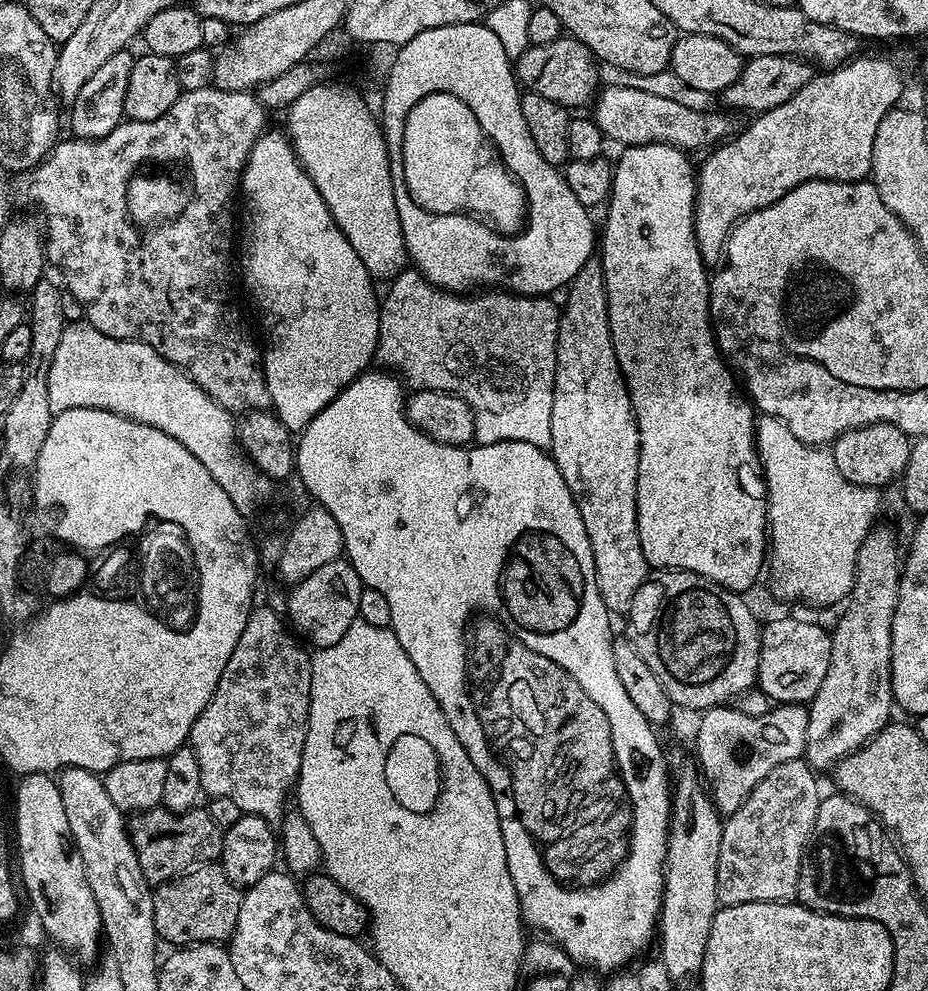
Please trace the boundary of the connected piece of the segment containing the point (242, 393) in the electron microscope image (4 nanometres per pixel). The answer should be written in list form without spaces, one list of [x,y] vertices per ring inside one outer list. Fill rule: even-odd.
[[[215,86],[193,92],[181,91],[174,106],[170,106],[170,110],[162,114],[162,118],[121,122],[112,133],[106,134],[99,140],[61,139],[46,159],[34,168],[31,173],[32,181],[28,184],[28,192],[20,192],[16,196],[20,203],[36,204],[44,213],[45,259],[51,267],[60,266],[66,282],[65,289],[74,294],[84,306],[85,319],[108,337],[141,341],[157,350],[158,354],[162,354],[171,364],[183,368],[207,396],[214,398],[214,402],[218,402],[218,406],[233,414],[262,412],[272,408],[261,345],[256,345],[252,341],[251,334],[246,329],[240,328],[240,312],[236,309],[235,298],[232,297],[232,207],[236,204],[236,196],[242,184],[244,167],[248,165],[248,157],[252,155],[256,139],[265,131],[264,115],[266,115],[264,105],[251,91],[224,92]],[[182,196],[200,196],[200,198],[204,196],[204,244],[202,244],[204,250],[194,252],[194,246],[186,248],[186,240],[180,242],[182,240],[180,220],[176,220],[176,224],[172,226],[172,216],[180,218]]]

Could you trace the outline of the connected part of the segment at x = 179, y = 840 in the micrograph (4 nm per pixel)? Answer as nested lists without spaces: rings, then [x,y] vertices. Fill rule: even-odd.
[[[161,806],[139,813],[133,820],[136,821],[130,824],[132,843],[136,845],[142,874],[153,885],[162,884],[199,865],[220,859],[224,833],[214,818],[210,818],[207,807],[197,806],[189,812],[177,814]]]

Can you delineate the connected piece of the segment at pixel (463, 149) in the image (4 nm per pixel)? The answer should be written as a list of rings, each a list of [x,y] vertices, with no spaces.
[[[445,92],[427,95],[410,110],[403,130],[404,184],[414,202],[432,213],[458,213],[480,217],[501,235],[517,235],[527,223],[528,199],[523,184],[500,157],[500,152],[482,130],[475,109]]]

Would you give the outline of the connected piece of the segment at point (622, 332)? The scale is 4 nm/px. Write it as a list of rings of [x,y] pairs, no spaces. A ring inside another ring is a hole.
[[[638,144],[628,146],[614,164],[612,174],[612,195],[608,208],[608,221],[602,228],[602,243],[598,258],[604,267],[606,298],[608,299],[608,325],[612,335],[614,354],[618,358],[620,373],[628,383],[632,396],[632,415],[640,431],[640,457],[638,458],[638,482],[636,483],[636,517],[638,538],[642,554],[649,566],[656,570],[679,570],[704,576],[715,584],[721,584],[732,592],[747,593],[747,588],[756,584],[760,571],[766,568],[766,553],[770,548],[768,527],[768,486],[764,483],[764,469],[758,451],[758,416],[749,397],[738,387],[733,369],[726,363],[716,347],[716,338],[708,311],[709,273],[704,259],[700,256],[696,241],[696,185],[698,183],[694,164],[687,160],[685,153],[669,144]]]

